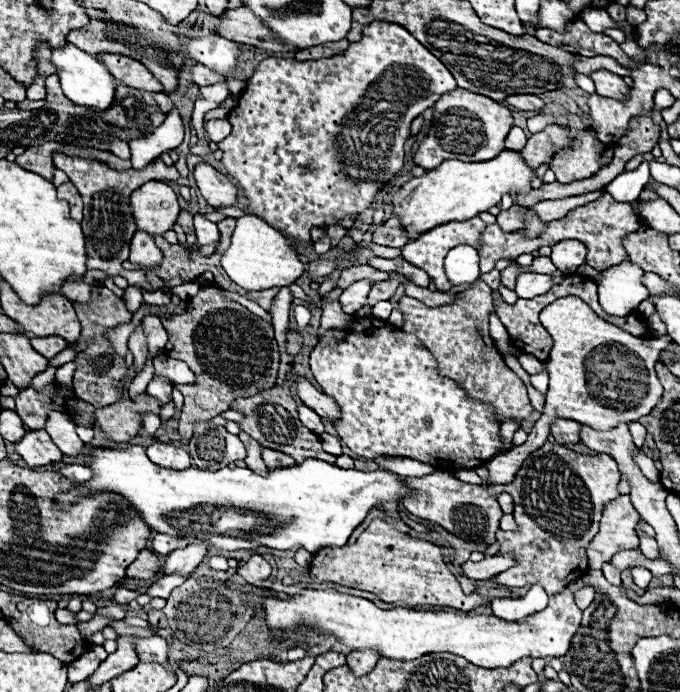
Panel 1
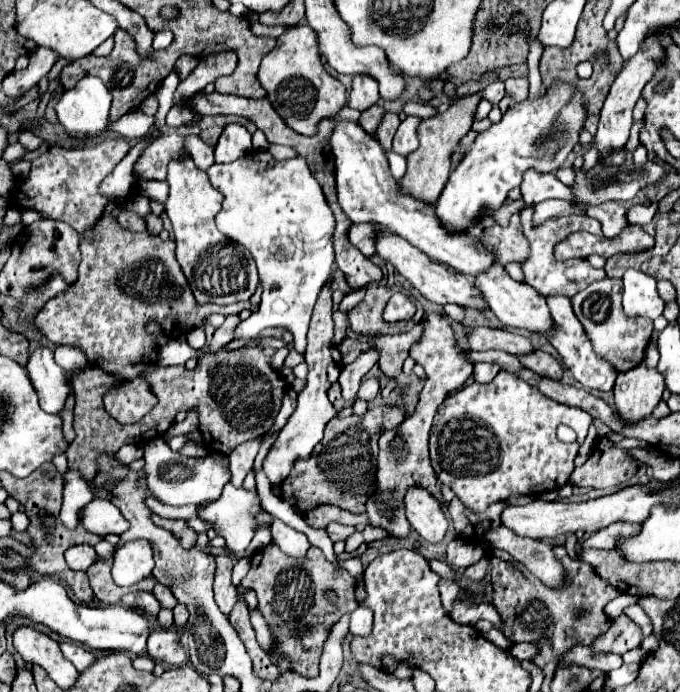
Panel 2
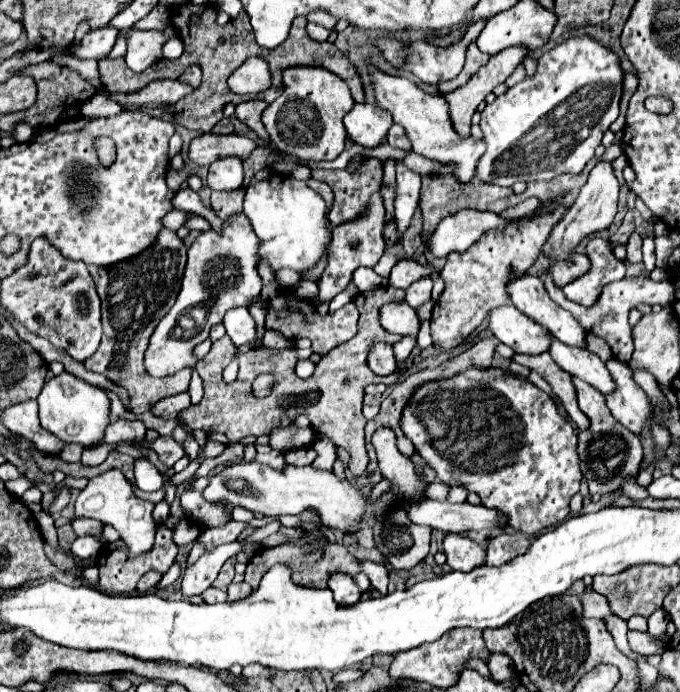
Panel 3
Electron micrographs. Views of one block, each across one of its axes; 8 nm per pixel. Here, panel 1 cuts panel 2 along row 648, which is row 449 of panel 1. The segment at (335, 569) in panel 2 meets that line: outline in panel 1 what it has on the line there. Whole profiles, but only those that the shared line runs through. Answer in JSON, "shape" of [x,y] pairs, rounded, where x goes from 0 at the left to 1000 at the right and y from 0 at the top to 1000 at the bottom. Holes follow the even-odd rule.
{"shape":[[[424,535],[421,546],[412,558],[403,558],[397,564],[376,569],[376,572],[350,575],[347,581],[341,581],[341,592],[350,592],[359,598],[359,607],[350,610],[350,616],[362,627],[368,627],[376,639],[382,639],[388,647],[421,653],[438,671],[447,668],[450,662],[465,662],[465,665],[476,665],[482,671],[494,671],[494,659],[476,653],[471,645],[471,633],[465,627],[459,627],[450,616],[444,616],[444,610],[438,607],[438,584],[432,581],[429,566],[426,566],[429,552],[432,552],[432,538]]]}

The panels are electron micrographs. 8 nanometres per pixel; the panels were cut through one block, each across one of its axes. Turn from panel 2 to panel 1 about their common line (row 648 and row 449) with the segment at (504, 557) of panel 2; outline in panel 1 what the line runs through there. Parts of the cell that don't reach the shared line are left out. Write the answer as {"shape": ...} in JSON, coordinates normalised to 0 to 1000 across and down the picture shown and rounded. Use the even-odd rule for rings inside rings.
{"shape":[[[803,639],[794,650],[782,653],[759,691],[744,702],[718,705],[721,714],[747,711],[756,720],[759,769],[732,769],[738,801],[753,801],[762,815],[741,829],[732,829],[726,841],[762,850],[779,844],[797,844],[806,861],[829,853],[841,838],[856,835],[865,827],[862,792],[879,772],[882,749],[894,725],[912,717],[909,711],[912,682],[906,668],[894,656],[859,659],[826,642]]]}

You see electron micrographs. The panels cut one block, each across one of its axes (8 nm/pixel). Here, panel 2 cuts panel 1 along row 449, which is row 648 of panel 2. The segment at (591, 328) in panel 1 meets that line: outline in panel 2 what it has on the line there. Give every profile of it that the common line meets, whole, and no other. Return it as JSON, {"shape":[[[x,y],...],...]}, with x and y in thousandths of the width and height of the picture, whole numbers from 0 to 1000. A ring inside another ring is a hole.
{"shape":[[[771,928],[771,931],[756,931],[750,942],[753,942],[753,948],[759,948],[762,954],[771,954],[771,951],[788,948],[788,945],[791,945],[791,936],[788,936],[788,931]]]}

